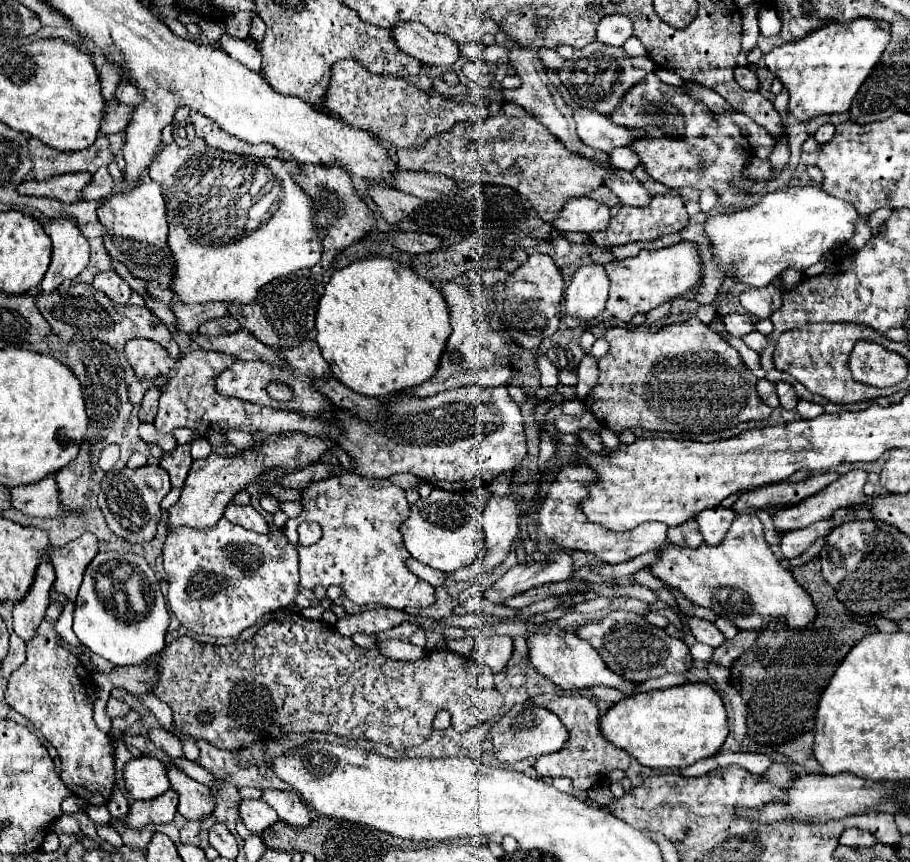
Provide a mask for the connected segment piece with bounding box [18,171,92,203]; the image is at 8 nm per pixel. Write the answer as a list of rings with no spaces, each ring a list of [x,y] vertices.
[[[64,173],[64,175],[54,175],[46,181],[26,181],[18,187],[20,193],[24,195],[36,195],[36,197],[54,197],[66,203],[82,199],[82,189],[92,181],[92,173]]]

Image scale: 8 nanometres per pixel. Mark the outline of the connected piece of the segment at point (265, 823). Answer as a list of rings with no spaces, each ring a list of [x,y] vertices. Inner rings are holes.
[[[242,799],[238,805],[238,811],[240,811],[244,825],[252,833],[262,833],[266,827],[270,827],[272,823],[278,821],[278,815],[274,813],[274,809],[270,809],[260,799],[258,801],[256,799]]]

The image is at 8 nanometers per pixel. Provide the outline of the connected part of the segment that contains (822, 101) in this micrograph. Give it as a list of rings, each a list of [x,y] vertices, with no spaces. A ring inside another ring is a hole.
[[[856,19],[846,25],[826,25],[800,41],[774,47],[764,55],[764,65],[788,91],[790,113],[798,121],[808,121],[816,115],[848,111],[856,91],[882,57],[888,41],[890,25],[886,21]]]

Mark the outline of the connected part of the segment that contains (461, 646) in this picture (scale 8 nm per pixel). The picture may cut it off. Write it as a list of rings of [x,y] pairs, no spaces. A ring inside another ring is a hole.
[[[462,637],[462,639],[456,639],[456,641],[450,641],[448,643],[448,649],[452,653],[458,653],[458,655],[464,655],[468,657],[470,655],[470,647],[474,645],[474,639],[472,637]]]

